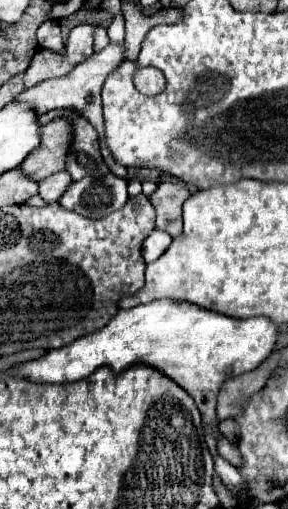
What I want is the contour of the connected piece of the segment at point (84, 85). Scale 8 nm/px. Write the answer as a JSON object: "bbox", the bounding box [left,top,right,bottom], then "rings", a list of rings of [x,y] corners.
{"bbox":[17,44,127,178],"rings":[[[107,44],[101,52],[95,52],[93,56],[89,56],[83,64],[77,64],[69,74],[61,76],[61,78],[51,78],[51,80],[45,80],[25,92],[21,92],[17,96],[17,104],[31,104],[35,114],[45,114],[49,110],[55,110],[55,108],[71,108],[71,110],[77,110],[79,114],[83,114],[97,130],[99,130],[99,140],[101,140],[101,152],[103,152],[103,158],[107,160],[107,166],[109,170],[115,174],[115,176],[121,176],[125,178],[127,176],[127,168],[123,166],[117,166],[117,162],[113,164],[113,160],[109,158],[109,152],[105,150],[103,146],[103,116],[101,116],[101,88],[103,88],[103,82],[105,78],[125,60],[125,44]]]}

